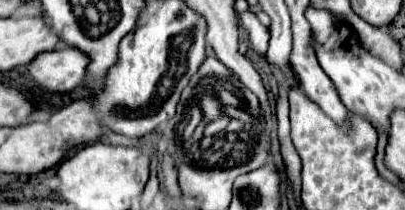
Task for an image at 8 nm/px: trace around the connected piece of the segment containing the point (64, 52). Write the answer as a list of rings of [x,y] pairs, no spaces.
[[[61,46],[59,50],[37,54],[27,66],[27,78],[41,90],[65,94],[83,86],[87,62],[89,58],[83,52]]]

